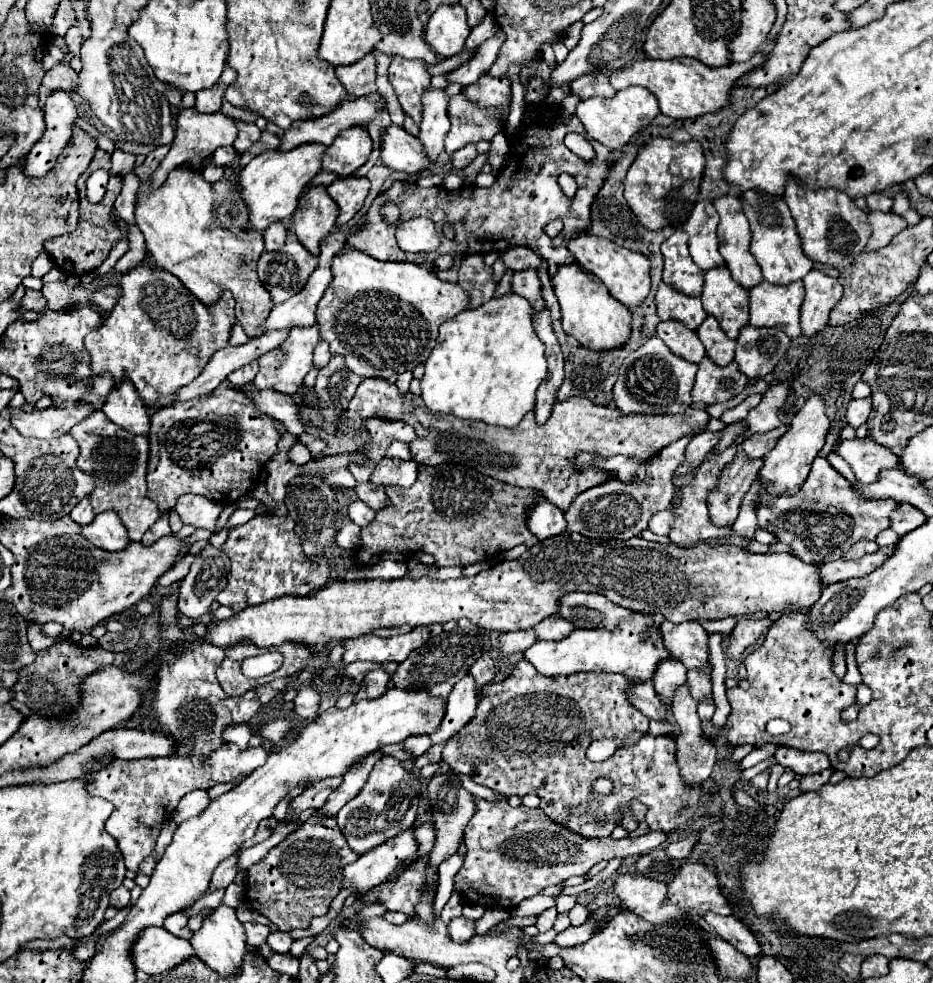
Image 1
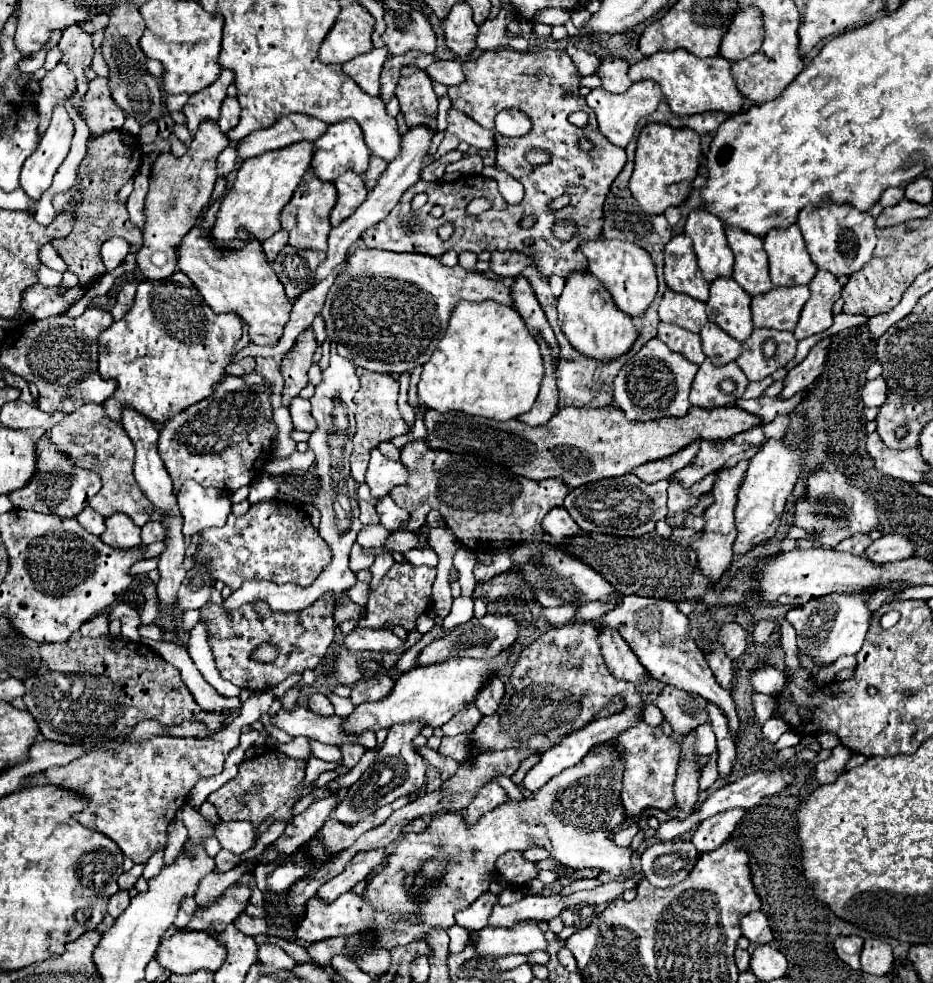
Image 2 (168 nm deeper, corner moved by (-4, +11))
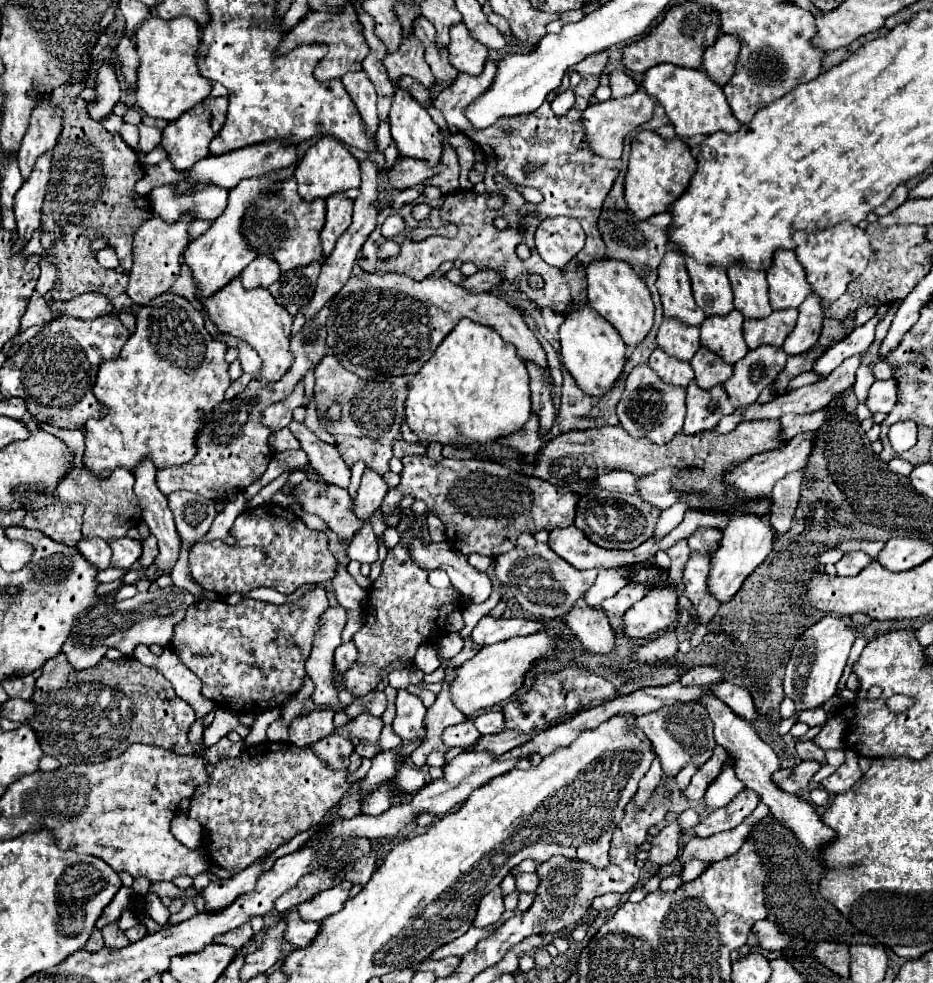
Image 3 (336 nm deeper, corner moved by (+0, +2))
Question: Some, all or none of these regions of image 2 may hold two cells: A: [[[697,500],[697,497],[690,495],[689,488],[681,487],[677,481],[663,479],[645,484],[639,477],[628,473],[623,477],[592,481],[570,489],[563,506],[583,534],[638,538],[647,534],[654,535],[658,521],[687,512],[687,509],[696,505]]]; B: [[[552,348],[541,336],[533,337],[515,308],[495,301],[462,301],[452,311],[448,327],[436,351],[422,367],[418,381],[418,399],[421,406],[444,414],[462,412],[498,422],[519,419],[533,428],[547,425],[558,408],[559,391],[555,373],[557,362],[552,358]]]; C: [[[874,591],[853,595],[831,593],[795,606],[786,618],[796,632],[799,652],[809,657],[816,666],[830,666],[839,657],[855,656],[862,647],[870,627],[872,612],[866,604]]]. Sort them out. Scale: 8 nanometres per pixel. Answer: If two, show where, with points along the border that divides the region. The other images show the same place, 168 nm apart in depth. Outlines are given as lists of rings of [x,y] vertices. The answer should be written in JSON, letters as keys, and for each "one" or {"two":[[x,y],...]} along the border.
{"A":{"two":[[669,482],[666,489],[666,504],[669,515]]},"B":{"two":[[535,338],[543,366],[541,381],[530,410],[516,417]]},"C":"one"}

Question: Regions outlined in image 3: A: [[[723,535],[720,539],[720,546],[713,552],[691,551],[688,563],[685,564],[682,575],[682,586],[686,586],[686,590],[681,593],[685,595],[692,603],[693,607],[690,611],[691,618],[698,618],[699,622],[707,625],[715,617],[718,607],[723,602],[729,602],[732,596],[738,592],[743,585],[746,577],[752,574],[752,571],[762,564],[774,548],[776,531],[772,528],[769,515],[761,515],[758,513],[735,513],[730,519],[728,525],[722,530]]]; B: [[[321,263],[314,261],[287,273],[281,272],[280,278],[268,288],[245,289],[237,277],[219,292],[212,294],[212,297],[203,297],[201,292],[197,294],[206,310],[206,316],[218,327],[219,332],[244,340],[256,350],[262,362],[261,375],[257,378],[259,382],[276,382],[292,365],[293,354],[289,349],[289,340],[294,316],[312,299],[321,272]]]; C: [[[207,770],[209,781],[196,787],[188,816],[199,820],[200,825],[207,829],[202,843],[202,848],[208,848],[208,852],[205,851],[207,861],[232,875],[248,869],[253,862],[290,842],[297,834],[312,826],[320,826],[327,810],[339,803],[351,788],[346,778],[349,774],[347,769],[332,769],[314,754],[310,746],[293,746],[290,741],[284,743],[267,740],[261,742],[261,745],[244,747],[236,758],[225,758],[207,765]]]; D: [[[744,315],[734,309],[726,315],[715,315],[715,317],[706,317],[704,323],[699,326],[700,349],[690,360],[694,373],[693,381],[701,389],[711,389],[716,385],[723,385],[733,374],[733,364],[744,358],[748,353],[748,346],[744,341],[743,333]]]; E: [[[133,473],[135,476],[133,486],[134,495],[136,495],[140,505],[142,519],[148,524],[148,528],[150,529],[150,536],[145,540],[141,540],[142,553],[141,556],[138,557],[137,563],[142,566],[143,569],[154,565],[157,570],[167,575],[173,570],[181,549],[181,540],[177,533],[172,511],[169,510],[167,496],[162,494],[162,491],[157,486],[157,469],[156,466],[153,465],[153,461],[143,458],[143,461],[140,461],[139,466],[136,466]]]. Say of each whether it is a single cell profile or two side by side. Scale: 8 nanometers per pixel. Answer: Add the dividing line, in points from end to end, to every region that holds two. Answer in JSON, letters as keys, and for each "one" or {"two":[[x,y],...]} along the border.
{"A":{"two":[[712,552],[707,577],[707,589],[720,603]]},"B":{"two":[[268,288],[271,296],[293,316]]},"C":"one","D":{"two":[[701,345],[706,345],[732,365]]},"E":{"two":[[150,535],[152,534],[156,539],[157,547],[153,564]]}}

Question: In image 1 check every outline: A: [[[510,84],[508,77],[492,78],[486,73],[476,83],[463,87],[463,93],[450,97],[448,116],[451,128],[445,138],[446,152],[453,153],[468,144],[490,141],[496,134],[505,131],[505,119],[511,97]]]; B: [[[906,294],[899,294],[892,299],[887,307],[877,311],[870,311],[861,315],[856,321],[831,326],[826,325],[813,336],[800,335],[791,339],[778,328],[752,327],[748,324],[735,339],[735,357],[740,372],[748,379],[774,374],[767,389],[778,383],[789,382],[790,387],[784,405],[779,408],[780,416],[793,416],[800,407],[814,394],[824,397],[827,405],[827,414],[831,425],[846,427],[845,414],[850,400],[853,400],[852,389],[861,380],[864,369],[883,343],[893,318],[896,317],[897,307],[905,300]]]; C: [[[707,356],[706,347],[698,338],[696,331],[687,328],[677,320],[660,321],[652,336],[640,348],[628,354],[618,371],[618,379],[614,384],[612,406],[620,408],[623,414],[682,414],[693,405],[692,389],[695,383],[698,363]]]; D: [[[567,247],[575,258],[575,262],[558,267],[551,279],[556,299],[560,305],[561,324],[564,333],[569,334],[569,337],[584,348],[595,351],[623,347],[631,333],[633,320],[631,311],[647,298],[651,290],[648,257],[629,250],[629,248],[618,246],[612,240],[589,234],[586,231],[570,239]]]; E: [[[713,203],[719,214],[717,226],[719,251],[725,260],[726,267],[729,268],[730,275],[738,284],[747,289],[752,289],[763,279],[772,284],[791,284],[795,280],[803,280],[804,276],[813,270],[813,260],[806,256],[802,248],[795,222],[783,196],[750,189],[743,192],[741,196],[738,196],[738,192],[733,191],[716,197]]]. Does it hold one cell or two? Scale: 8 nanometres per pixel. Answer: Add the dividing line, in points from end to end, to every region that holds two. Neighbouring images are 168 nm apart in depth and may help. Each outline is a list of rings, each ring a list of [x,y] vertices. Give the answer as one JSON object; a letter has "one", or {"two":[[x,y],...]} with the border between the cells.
{"A":{"two":[[463,93],[477,105],[496,105],[507,110]]},"B":{"two":[[791,339],[783,356],[771,372]]},"C":{"two":[[654,335],[673,353],[692,361],[696,365]]},"D":{"two":[[575,261],[595,276],[630,311]]},"E":{"two":[[739,196],[742,211],[750,231],[749,249],[760,268],[763,278]]}}

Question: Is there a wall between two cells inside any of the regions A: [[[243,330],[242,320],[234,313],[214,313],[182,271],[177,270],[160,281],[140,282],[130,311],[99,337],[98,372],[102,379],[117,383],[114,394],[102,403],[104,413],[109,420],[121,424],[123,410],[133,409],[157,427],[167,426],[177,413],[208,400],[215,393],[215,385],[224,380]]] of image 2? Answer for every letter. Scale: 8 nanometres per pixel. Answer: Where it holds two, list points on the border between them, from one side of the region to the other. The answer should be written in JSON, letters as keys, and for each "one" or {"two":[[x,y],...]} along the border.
{"A":"one"}

